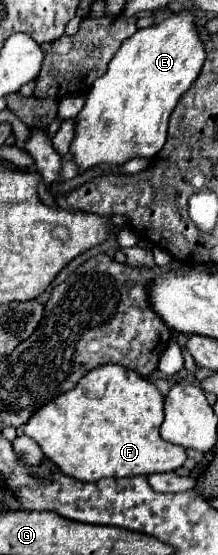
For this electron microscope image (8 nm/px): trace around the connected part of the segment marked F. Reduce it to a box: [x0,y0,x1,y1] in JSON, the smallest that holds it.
[23,364,187,482]

